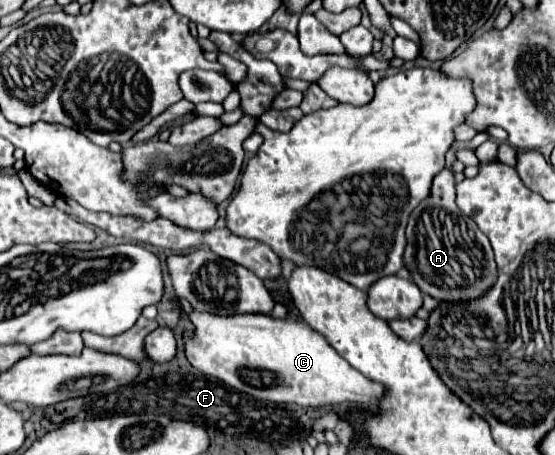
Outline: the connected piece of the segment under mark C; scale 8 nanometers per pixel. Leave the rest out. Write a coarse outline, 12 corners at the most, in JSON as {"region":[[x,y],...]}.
{"region":[[191,312],[187,360],[265,402],[375,404],[305,322]]}

